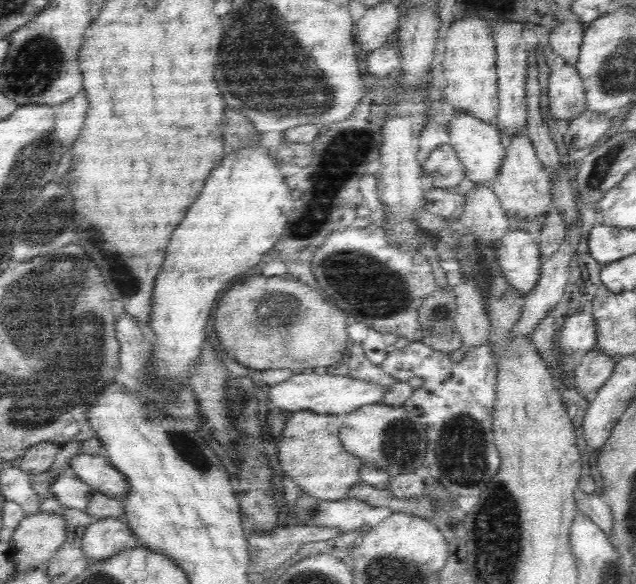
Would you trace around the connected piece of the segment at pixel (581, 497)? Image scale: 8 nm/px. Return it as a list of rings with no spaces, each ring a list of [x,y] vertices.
[[[582,491],[575,492],[575,505],[577,512],[584,514],[594,522],[608,537],[611,536],[613,517],[611,507],[605,502],[601,493],[589,494]]]

